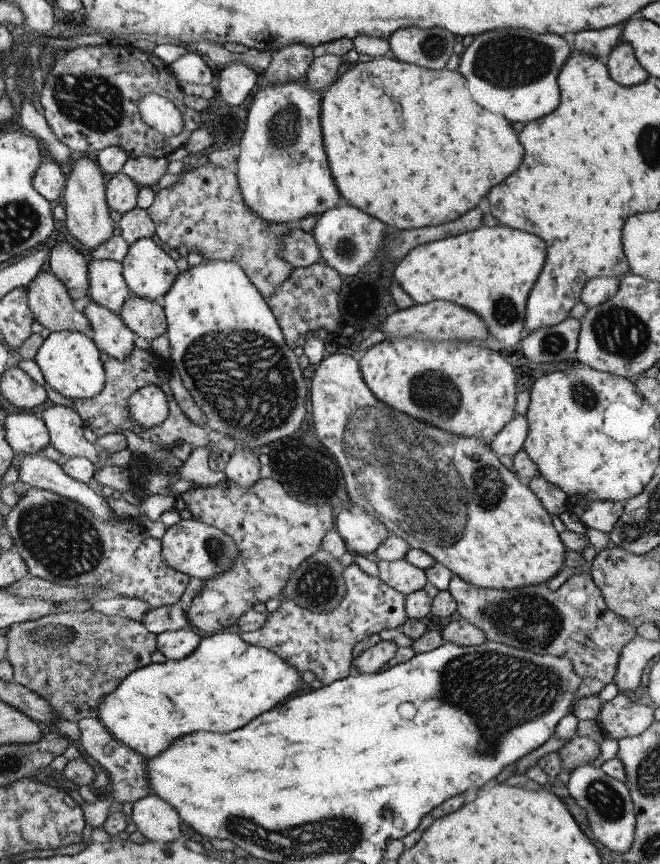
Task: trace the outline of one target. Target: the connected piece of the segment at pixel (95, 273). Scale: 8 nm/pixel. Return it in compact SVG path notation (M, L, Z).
M92 259L89 264L90 299L119 314L132 295L125 282L122 263L108 259Z

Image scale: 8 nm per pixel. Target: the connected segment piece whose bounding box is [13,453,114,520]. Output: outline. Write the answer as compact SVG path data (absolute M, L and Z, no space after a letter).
M42 453L17 455L13 465L18 468L19 480L34 488L54 491L67 499L74 499L101 519L106 520L114 515L106 498L92 491L87 483L68 476L62 465Z

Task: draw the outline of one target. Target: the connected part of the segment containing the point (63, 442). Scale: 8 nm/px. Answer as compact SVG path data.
M53 405L42 415L51 436L51 444L62 455L86 457L89 461L100 462L100 451L83 435L84 419L73 407Z

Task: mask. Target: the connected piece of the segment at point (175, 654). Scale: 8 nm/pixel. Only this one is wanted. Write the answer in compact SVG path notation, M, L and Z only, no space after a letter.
M191 627L157 634L157 650L167 659L179 661L189 657L201 644L201 637Z

